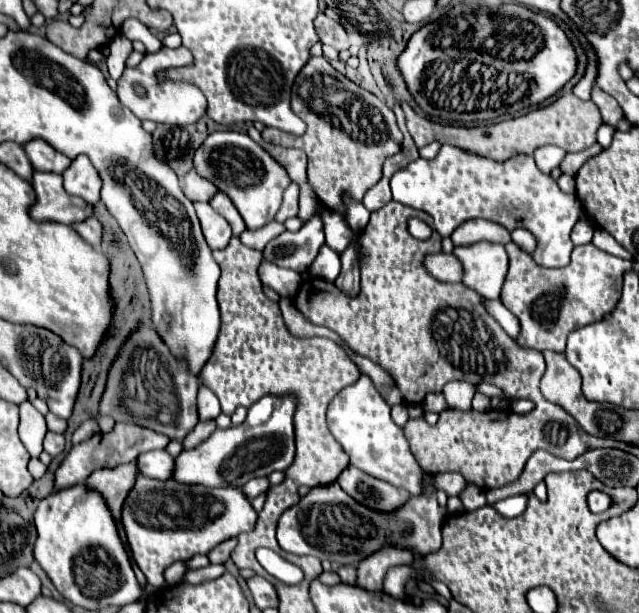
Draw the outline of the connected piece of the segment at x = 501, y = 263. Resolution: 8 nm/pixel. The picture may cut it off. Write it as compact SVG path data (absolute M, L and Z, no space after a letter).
M477 242L477 244L471 244L471 246L455 246L453 254L463 264L463 284L467 288L479 292L487 300L497 300L501 296L501 288L503 288L507 268L509 268L509 258L507 258L503 244Z

